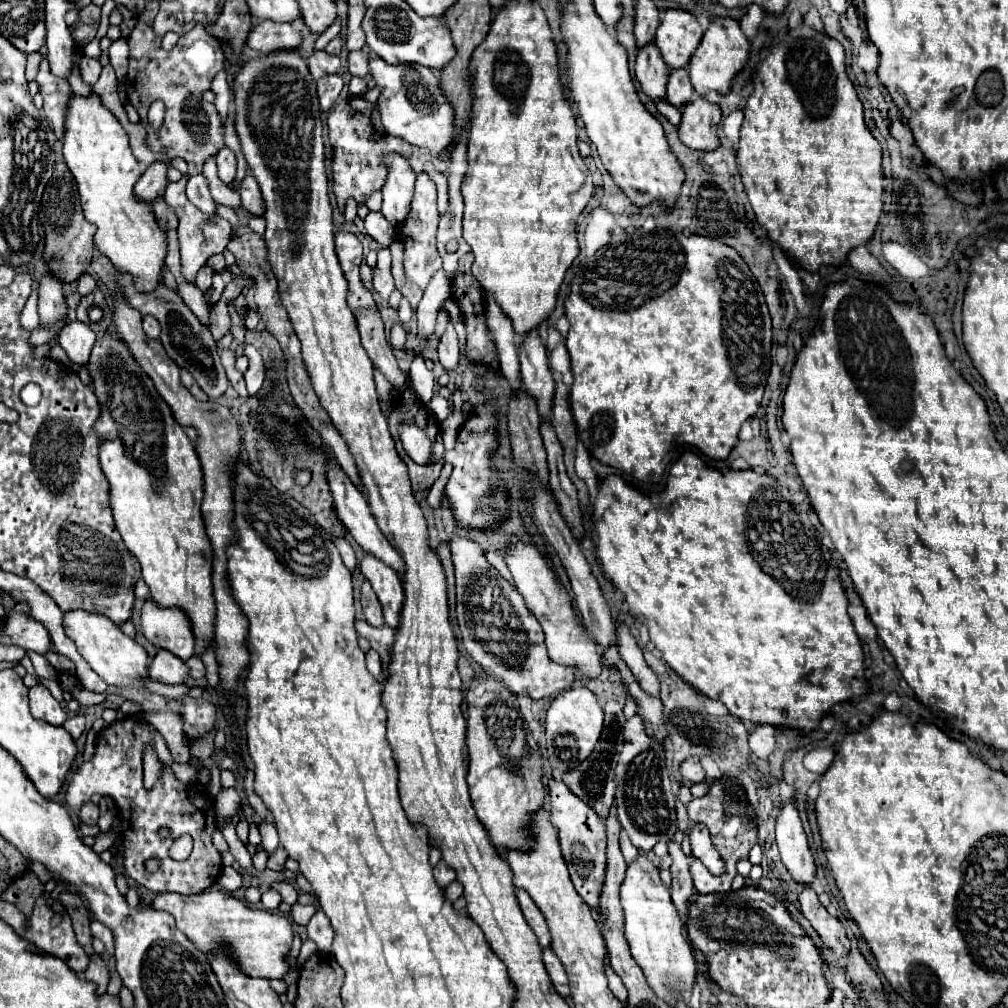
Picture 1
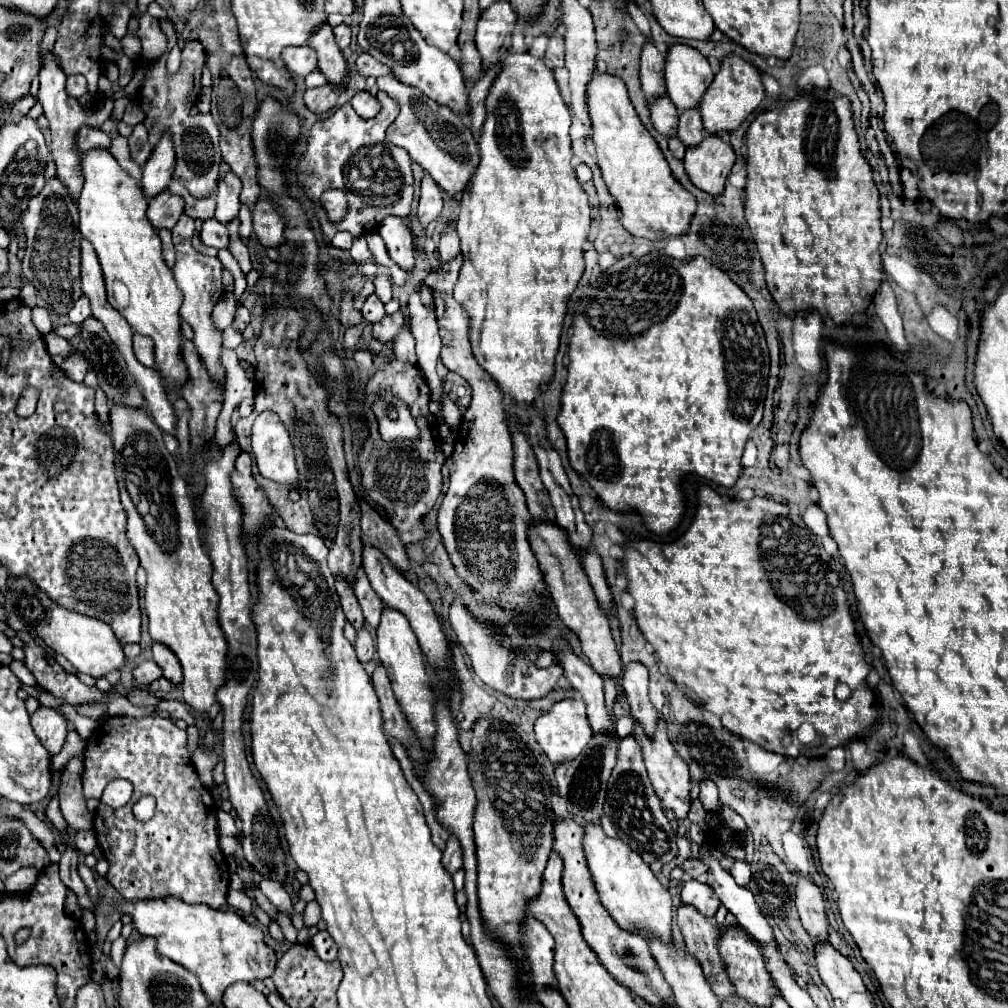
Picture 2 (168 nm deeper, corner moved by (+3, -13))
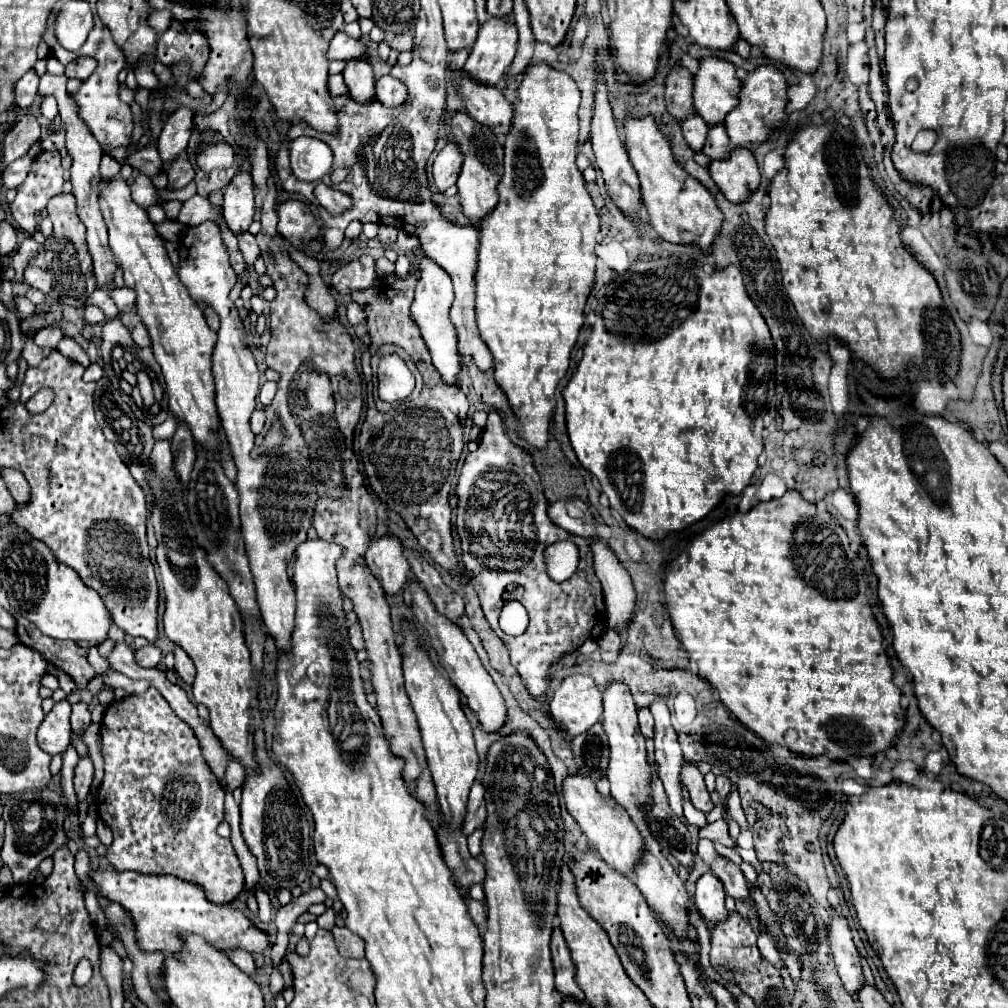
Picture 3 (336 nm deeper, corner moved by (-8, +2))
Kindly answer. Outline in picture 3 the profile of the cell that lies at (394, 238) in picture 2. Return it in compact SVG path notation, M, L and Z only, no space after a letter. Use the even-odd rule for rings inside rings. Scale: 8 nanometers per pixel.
M417 256L421 278L415 288L415 296L411 302L411 318L423 336L423 342L431 354L431 362L441 374L441 382L447 386L459 386L459 372L461 372L461 356L457 350L457 332L449 318L449 308L453 302L453 284L451 278L443 268L439 268L431 258Z

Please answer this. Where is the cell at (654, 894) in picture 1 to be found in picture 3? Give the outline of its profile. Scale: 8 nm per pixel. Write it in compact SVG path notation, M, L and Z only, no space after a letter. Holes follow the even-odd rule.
M569 772L569 776L563 780L563 798L567 812L575 818L583 836L597 848L603 862L607 862L613 870L633 878L633 870L637 868L643 852L643 838L625 808L621 808L611 796L599 794L595 782L579 772Z

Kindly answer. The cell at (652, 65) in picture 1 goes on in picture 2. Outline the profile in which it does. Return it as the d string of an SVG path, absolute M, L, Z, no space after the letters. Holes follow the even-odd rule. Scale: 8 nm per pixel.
M660 95L660 99L656 99L656 103L648 103L650 109L650 119L652 125L658 133L670 137L676 135L676 127L678 127L678 109L676 105L668 99L668 95Z

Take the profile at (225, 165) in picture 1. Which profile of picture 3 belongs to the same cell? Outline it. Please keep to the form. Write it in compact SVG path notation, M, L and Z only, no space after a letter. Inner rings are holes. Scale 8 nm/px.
M237 172L231 184L223 192L223 216L229 230L239 236L249 230L255 214L253 180L247 172Z

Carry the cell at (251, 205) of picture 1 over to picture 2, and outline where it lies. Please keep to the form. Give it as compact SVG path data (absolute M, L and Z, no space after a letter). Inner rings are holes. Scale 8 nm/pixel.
M258 199L258 203L252 207L252 229L264 247L278 247L284 239L284 221L280 219L278 211L274 211L272 205L264 199Z

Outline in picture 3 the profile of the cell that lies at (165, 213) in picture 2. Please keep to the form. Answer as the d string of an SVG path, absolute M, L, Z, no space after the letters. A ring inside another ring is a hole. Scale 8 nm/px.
M177 156L169 168L167 168L167 178L169 178L169 186L171 190L179 190L185 184L189 184L195 176L195 170L191 166L191 162L187 160L187 156Z

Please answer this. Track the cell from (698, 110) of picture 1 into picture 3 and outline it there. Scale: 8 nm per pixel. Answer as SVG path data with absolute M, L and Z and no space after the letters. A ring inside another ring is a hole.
M735 148L727 160L713 160L709 174L725 198L733 204L747 200L747 196L751 196L761 182L757 162L747 148Z

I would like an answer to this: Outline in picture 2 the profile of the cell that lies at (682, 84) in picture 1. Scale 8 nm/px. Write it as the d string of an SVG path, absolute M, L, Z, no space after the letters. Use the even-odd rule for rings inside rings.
M688 109L688 111L680 113L678 137L684 141L686 147L698 145L702 141L704 133L702 133L702 119L700 119L698 109Z

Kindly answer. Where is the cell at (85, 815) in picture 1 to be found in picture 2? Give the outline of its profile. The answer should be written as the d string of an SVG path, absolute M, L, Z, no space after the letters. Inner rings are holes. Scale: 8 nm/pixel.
M74 757L64 767L60 787L58 787L58 801L60 801L62 815L66 823L76 831L92 829L94 823L94 815L88 811L86 799L82 795L82 783L80 783L82 771L84 771L82 757Z

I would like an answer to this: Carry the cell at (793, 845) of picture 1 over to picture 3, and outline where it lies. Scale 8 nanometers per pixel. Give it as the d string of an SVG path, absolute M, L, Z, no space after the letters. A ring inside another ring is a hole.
M831 910L829 922L831 922L829 924L829 944L831 944L837 972L849 992L859 992L859 988L863 988L865 984L865 976L863 976L861 958L853 944L847 920Z

